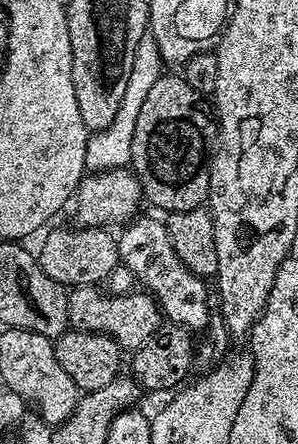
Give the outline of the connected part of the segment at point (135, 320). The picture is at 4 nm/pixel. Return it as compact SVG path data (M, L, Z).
M79 285L68 290L69 323L73 329L81 329L84 333L105 333L113 337L125 351L136 351L152 339L163 324L160 305L148 291L141 293L100 293L102 290L95 285Z

